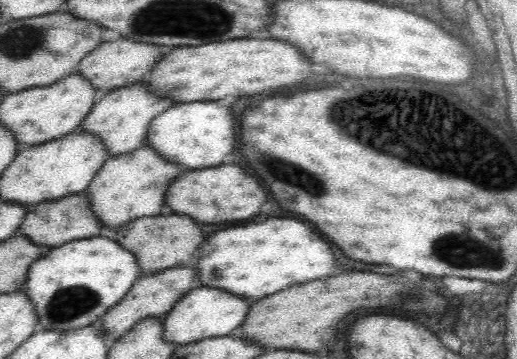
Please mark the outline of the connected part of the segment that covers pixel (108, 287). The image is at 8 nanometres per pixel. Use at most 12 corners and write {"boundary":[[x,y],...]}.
{"boundary":[[113,237],[48,248],[23,291],[34,331],[99,320],[141,276]]}

